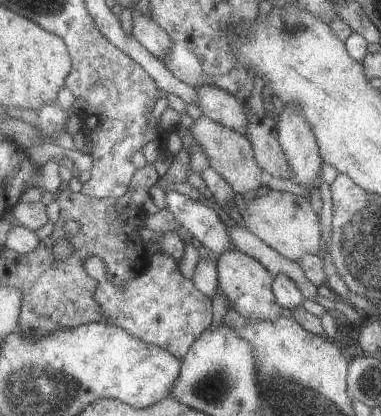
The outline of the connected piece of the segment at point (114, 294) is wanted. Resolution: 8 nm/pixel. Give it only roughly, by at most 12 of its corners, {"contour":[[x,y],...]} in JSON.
{"contour":[[172,256],[120,287],[99,281],[104,322],[182,360],[212,300]]}

